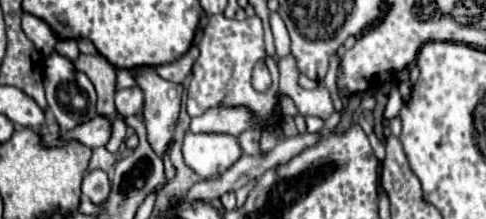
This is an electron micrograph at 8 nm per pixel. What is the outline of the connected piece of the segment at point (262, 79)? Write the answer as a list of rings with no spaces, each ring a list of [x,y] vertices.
[[[258,61],[254,65],[254,71],[252,71],[252,87],[260,93],[268,91],[268,85],[270,85],[270,73],[268,73],[268,67],[264,61]]]

